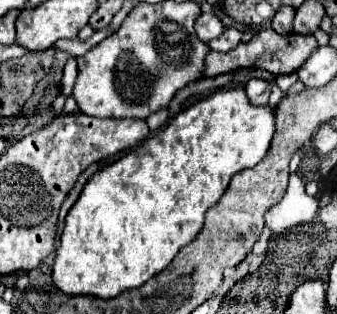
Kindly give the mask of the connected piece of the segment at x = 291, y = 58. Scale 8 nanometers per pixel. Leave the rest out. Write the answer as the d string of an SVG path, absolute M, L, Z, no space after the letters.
M261 27L249 43L239 43L235 49L227 51L227 53L219 53L219 51L211 49L205 57L203 77L217 77L217 75L223 75L229 71L251 69L251 67L265 69L265 71L271 71L275 75L295 73L317 47L319 45L317 45L317 39L313 35L301 35L301 33L281 35L281 33L275 33L271 27Z

